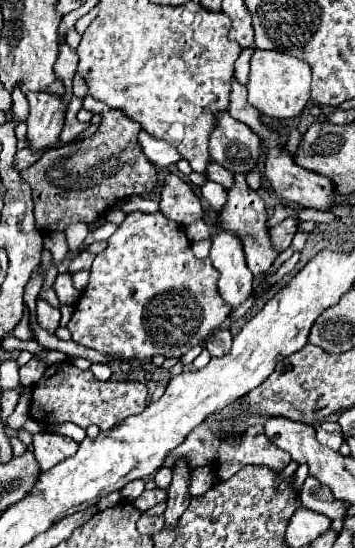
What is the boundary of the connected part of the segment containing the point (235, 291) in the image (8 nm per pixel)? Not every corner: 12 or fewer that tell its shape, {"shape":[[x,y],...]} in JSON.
{"shape":[[218,231],[210,259],[230,311],[252,295],[252,277],[236,235]]}

